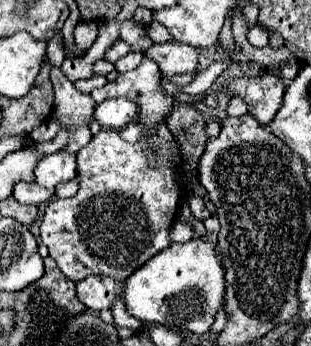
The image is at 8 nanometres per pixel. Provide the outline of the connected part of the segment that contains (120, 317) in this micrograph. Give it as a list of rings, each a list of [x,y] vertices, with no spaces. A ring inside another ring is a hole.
[[[117,300],[113,306],[111,306],[111,312],[113,312],[113,320],[115,320],[115,326],[125,326],[125,328],[131,328],[131,330],[141,330],[141,322],[139,320],[135,320],[133,316],[129,316],[127,314],[127,310],[125,310],[125,304],[123,304],[123,300]]]

